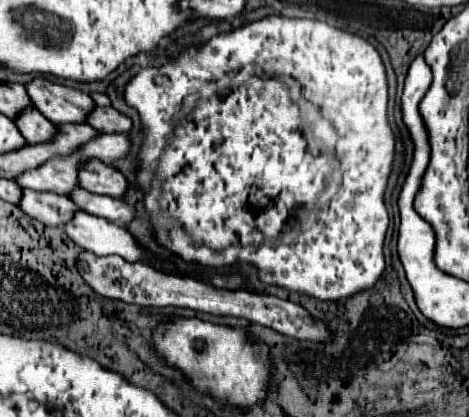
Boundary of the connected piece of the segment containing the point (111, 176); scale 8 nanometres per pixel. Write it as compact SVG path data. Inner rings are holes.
M88 163L88 167L80 171L80 187L98 195L122 197L128 189L128 181L118 169L110 165Z

